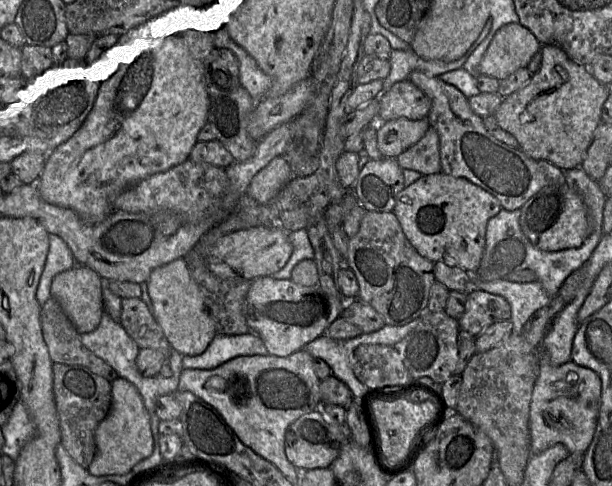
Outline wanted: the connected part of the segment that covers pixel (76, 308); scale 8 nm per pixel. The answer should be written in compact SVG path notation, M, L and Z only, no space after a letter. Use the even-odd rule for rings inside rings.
M82 264L57 274L50 287L51 297L60 304L79 334L93 332L98 327L104 312L102 290L103 279L100 275Z

